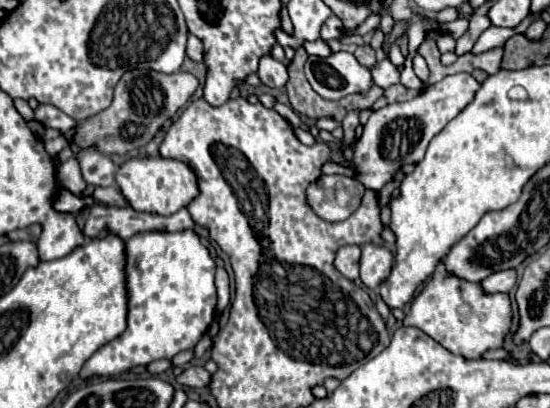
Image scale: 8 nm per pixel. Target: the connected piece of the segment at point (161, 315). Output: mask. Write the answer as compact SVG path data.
M193 230L185 232L145 232L127 242L127 290L129 316L127 330L99 348L81 368L81 378L91 376L119 376L133 366L145 366L153 360L173 358L181 350L193 350L205 330L215 318L217 290L215 290L215 262Z

